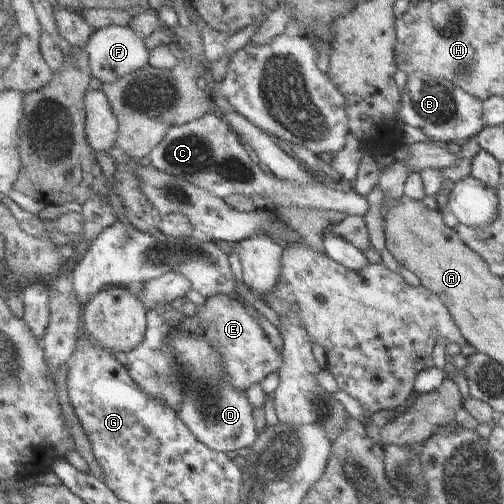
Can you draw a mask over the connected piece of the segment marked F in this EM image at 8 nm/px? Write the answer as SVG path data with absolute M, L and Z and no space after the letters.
M113 25L96 29L90 36L87 52L89 52L91 72L101 83L117 82L120 78L137 70L143 70L150 64L150 51L145 47L142 35L137 34L131 26Z

